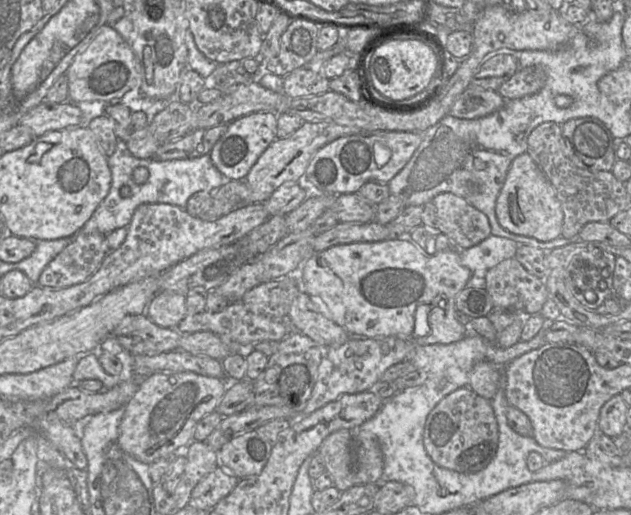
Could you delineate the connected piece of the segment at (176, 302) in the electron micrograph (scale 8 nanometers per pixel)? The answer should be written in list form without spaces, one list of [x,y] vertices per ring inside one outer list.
[[[159,291],[147,305],[148,318],[163,328],[175,328],[187,314],[184,295]]]

